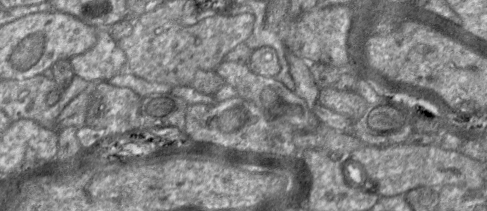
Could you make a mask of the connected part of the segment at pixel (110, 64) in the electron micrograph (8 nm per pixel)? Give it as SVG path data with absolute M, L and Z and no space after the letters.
M107 28L97 29L97 42L86 52L70 58L75 75L89 83L108 81L123 71L127 61L125 52L118 46Z

